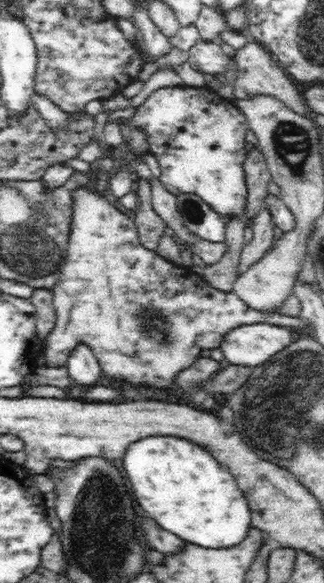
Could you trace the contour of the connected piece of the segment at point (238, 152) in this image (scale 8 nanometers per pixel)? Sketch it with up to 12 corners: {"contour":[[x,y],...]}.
{"contour":[[163,87],[129,120],[173,195],[245,219],[250,125],[209,87]]}

